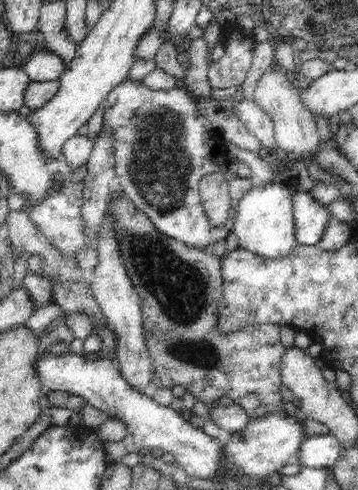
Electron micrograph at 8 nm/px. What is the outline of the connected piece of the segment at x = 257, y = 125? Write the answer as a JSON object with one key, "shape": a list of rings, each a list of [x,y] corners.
{"shape":[[[243,98],[239,103],[234,102],[236,113],[251,134],[254,134],[262,146],[275,152],[278,148],[274,139],[273,122],[267,112],[264,112],[253,99]]]}

